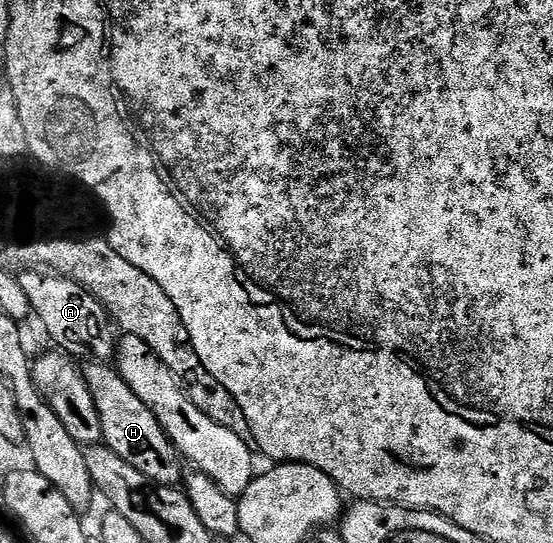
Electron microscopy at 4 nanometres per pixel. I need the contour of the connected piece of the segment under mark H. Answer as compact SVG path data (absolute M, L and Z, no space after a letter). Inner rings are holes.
M91 361L86 365L88 367L82 368L83 377L93 393L93 401L101 417L103 443L106 447L143 473L151 485L178 484L181 456L172 445L165 429L161 429L157 417L153 417L149 405L145 405L145 401L141 401L141 397L137 397L137 393L129 389L127 382L110 362Z

